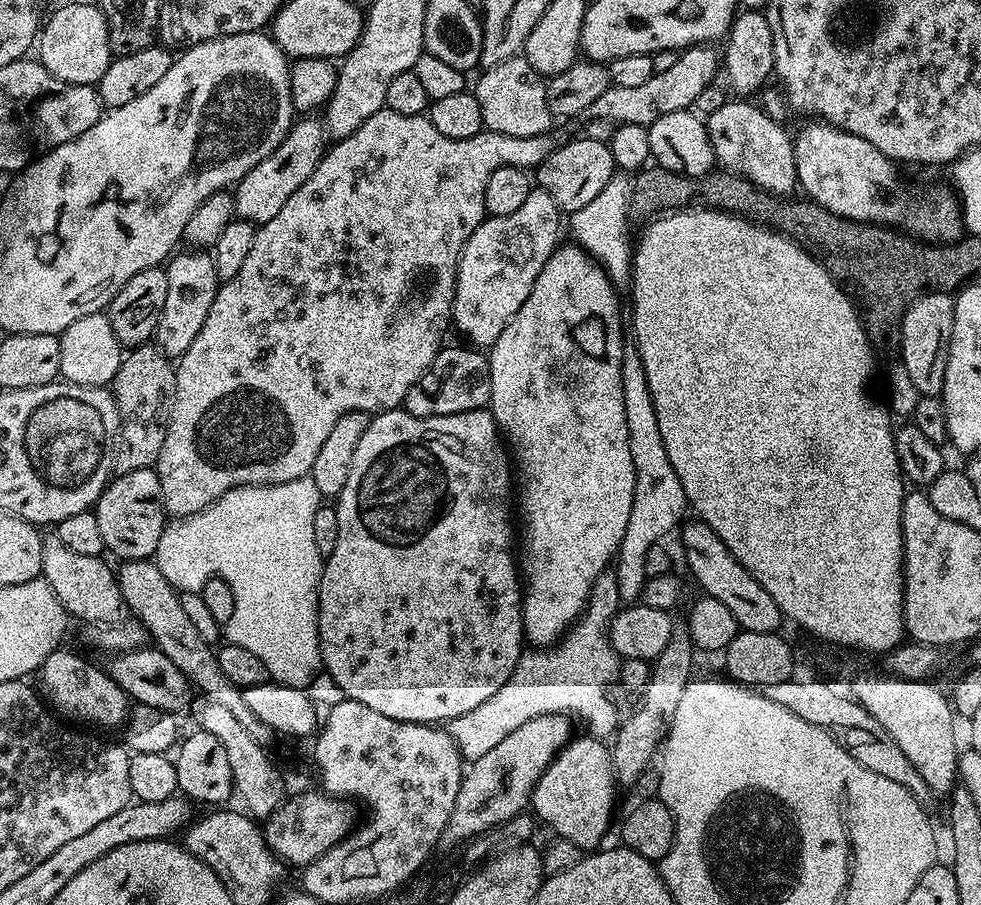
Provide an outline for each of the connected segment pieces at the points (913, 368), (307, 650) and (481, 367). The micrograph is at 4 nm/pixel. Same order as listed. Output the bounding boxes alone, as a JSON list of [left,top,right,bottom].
[[899,292,956,396],[154,475,324,689],[402,346,491,418]]

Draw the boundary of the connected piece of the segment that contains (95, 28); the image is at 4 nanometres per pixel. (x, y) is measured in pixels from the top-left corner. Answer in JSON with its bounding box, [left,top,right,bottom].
[38,3,114,85]

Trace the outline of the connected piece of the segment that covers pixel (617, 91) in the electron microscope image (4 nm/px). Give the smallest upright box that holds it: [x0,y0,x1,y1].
[587,45,720,124]

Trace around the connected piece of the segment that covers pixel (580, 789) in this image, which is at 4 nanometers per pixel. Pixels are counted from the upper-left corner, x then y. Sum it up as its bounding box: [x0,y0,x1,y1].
[530,734,618,850]

